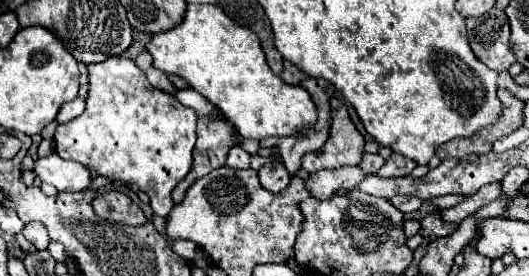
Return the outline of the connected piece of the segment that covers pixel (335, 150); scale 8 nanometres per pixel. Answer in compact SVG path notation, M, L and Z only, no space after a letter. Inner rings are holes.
M332 98L330 106L332 124L324 148L312 152L310 158L302 158L302 168L310 174L324 168L358 166L364 156L364 136L352 124L346 104L340 98Z

